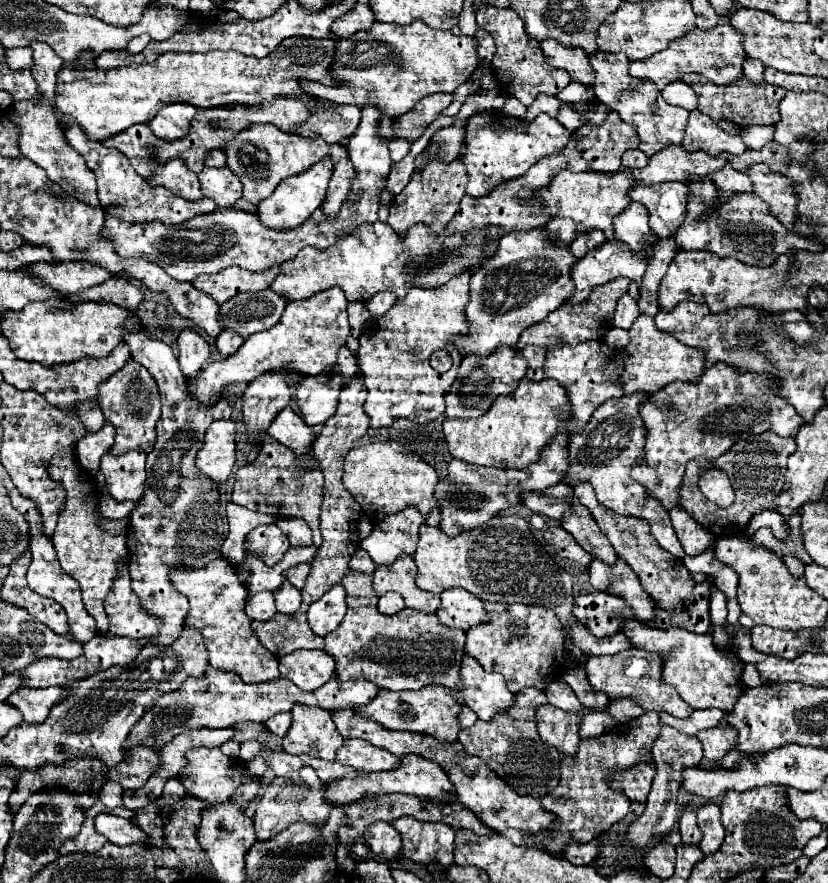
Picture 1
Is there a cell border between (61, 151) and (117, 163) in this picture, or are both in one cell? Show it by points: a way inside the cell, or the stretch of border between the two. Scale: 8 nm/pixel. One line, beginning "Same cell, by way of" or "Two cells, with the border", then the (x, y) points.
Two cells, with the border (50, 103), (56, 119), (63, 127), (66, 141), (76, 151), (80, 152), (80, 155), (86, 160), (86, 165), (95, 173), (97, 194), (101, 206)

